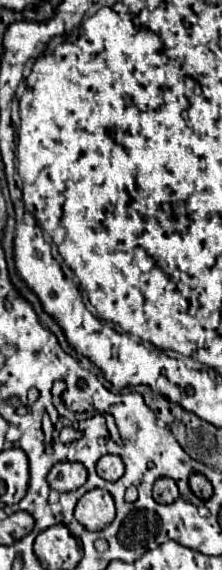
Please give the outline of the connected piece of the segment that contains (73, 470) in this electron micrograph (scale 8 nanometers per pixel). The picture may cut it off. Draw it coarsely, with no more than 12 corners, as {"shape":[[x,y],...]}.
{"shape":[[60,462],[48,474],[58,492],[78,490],[86,482],[86,468]]}

